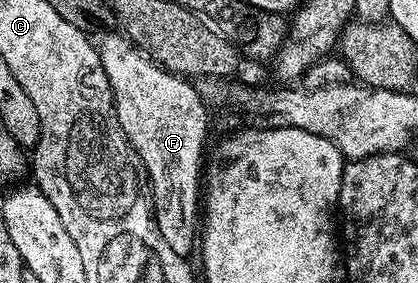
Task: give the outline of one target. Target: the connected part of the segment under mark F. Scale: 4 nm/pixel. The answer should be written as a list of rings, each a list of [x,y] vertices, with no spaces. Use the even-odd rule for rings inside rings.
[[[105,33],[100,40],[96,40],[95,46],[97,53],[101,58],[101,64],[103,69],[107,73],[107,81],[111,85],[113,90],[113,104],[115,105],[115,113],[117,114],[117,120],[119,125],[123,129],[123,133],[127,137],[127,141],[137,151],[137,156],[143,161],[145,171],[149,174],[149,188],[153,191],[153,218],[157,221],[157,228],[159,233],[163,237],[163,241],[167,241],[167,245],[171,245],[171,249],[175,249],[175,253],[184,255],[186,257],[192,256],[192,251],[195,251],[195,240],[199,235],[199,196],[203,191],[203,155],[201,159],[201,150],[205,147],[205,134],[209,131],[209,115],[207,110],[207,104],[201,97],[200,91],[188,78],[175,75],[172,71],[166,71],[164,67],[154,63],[152,58],[142,48],[134,45],[131,40],[126,39],[124,34],[116,33],[117,35],[109,35],[113,33]]]

